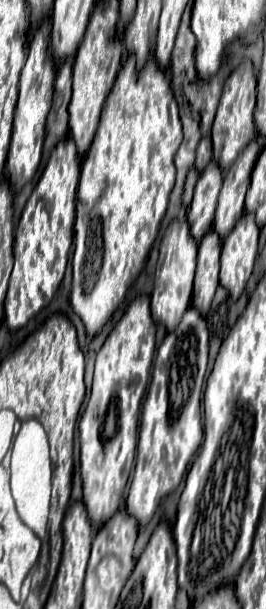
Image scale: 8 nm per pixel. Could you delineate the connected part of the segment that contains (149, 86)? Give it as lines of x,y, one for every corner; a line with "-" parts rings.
147,60
138,72
120,70
105,100
101,122
81,162
81,178
77,186
77,220
73,234
73,290
69,302
75,314
83,320
87,334
99,332
123,302
127,288
141,272
149,248
157,236
161,218
167,210
169,192
175,184
173,156
181,144
183,132
177,114
177,102
171,92
167,72
155,62

